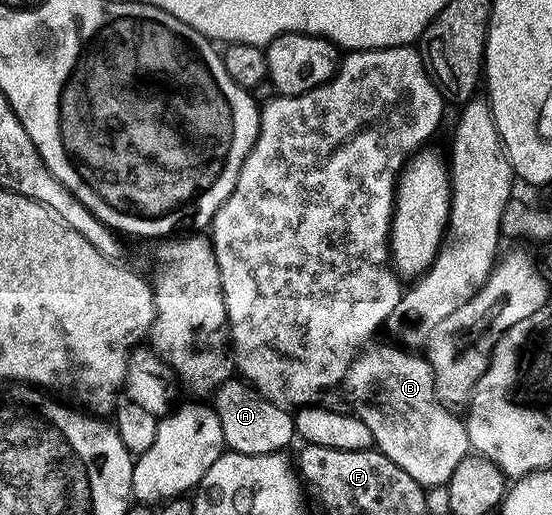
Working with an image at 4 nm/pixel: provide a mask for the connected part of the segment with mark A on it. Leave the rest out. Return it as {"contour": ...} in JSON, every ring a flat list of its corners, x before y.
{"contour":[[232,377,221,384,213,399,226,450,246,455,274,455,287,449,283,447,296,438,292,412,287,412,288,408,282,402,242,378]]}

